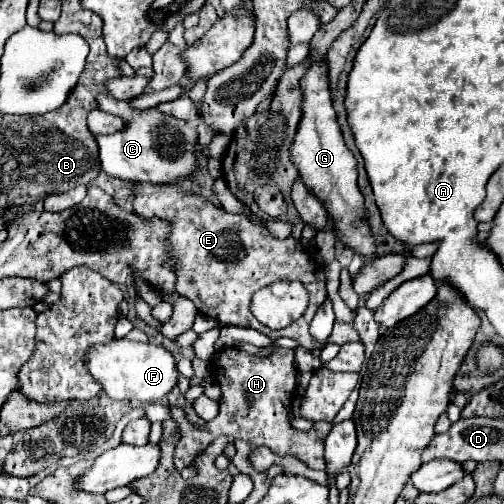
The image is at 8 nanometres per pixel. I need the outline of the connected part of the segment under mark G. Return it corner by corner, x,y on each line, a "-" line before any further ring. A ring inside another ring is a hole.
324,62
312,64
312,68
306,72
302,80
302,88
304,88
304,102
302,102
304,116
300,120
298,134
292,144
292,160
298,166
298,172
304,178
304,184
324,202
328,214
336,218
338,238
346,246
358,250
364,258
370,258
376,252
376,242
370,236
370,228
366,222
368,212
364,208
364,198
356,184
356,158
346,148
342,140
342,132
336,122
336,112
330,100
328,72

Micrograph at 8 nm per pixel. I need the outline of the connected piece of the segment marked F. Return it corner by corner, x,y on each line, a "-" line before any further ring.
122,338
108,344
96,344
86,356
86,366
112,400
130,400
136,404
158,402
166,398
178,384
178,368
174,356
166,348
150,342
142,344

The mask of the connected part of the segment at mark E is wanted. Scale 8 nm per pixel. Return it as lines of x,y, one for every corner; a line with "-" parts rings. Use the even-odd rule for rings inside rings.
134,184
132,186
134,192
134,210
138,212
138,216
142,218
168,218
172,222
172,234
170,234
170,256
178,262
178,282
176,282
176,292
188,300
192,300
196,304
196,308
206,314
212,316
216,320
220,320
222,326
240,326
240,328
254,328
260,330
264,334
268,334
270,338
278,338
278,336
288,336
294,338
302,344
302,348
312,350
320,344
312,344
312,336
308,332
308,324
314,318
316,310
320,308
320,304
324,302
324,292
326,292
326,278
324,278
324,270
322,266
312,258
308,258
308,254
298,246
298,242
294,238
286,238
286,240
276,240
272,238
272,234
264,228
264,226
256,226
252,224
248,218
244,216
234,216
228,214
226,210
222,210
220,206
214,206
212,202
208,202
206,198
194,194
192,190
184,190
178,186
152,186
152,184
-
278,280
300,280
304,284
304,288
310,294
310,306
308,306
308,316
302,316
295,322
280,330
270,330
268,326
262,326
250,312
250,298
256,290
278,282

